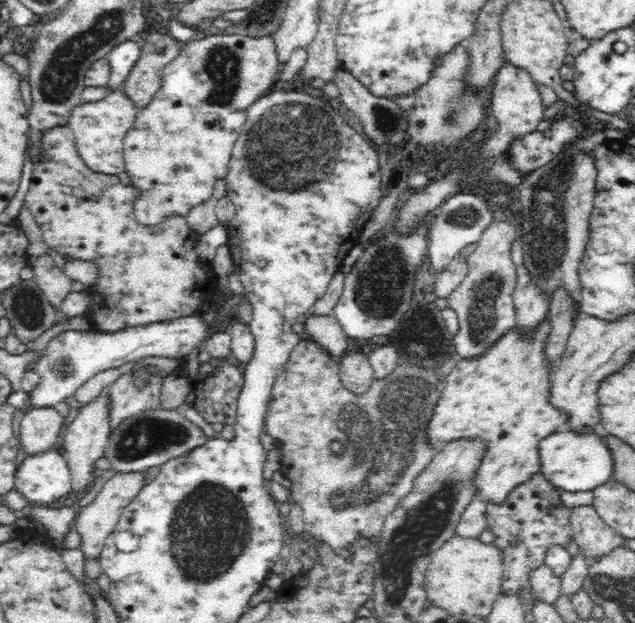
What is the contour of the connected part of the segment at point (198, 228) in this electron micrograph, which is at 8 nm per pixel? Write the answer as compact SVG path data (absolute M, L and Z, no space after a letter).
M218 179L218 181L215 182L212 195L203 201L203 203L195 205L195 207L185 215L188 227L191 227L191 230L198 236L216 227L218 225L218 219L215 208L217 203L219 203L219 199L225 196L226 181L224 179Z

